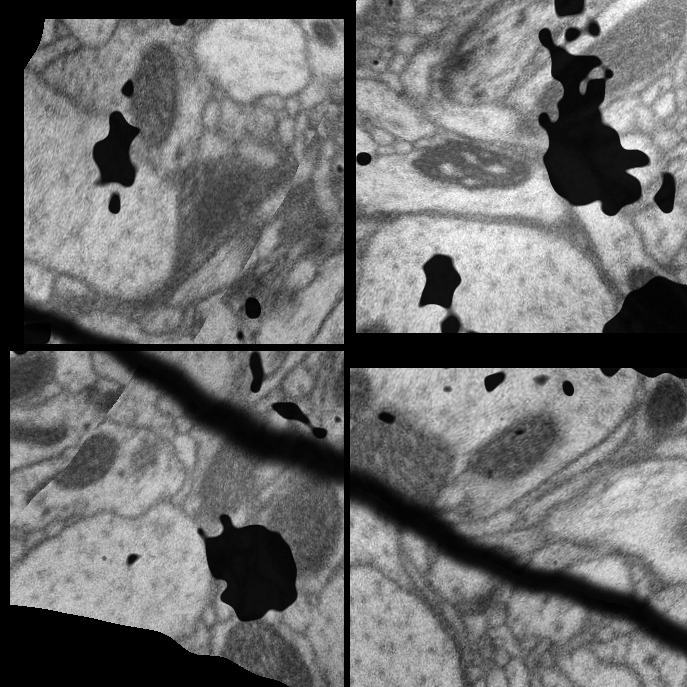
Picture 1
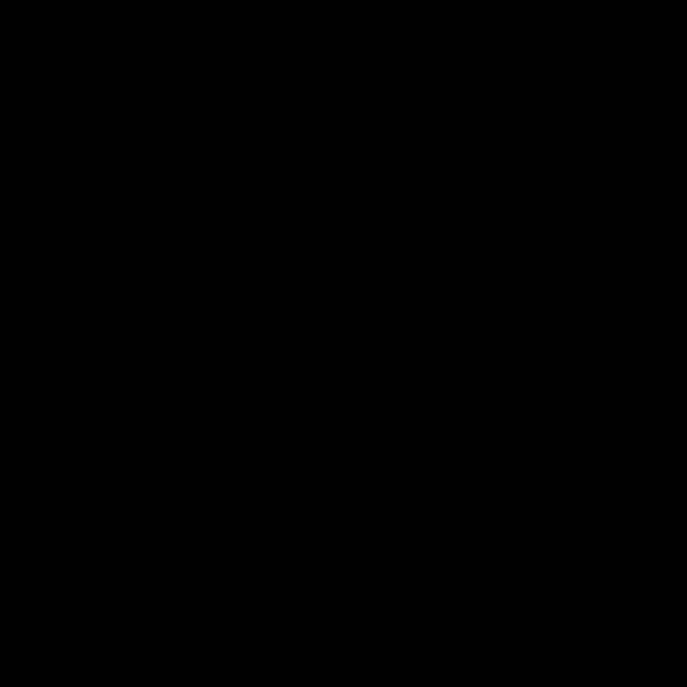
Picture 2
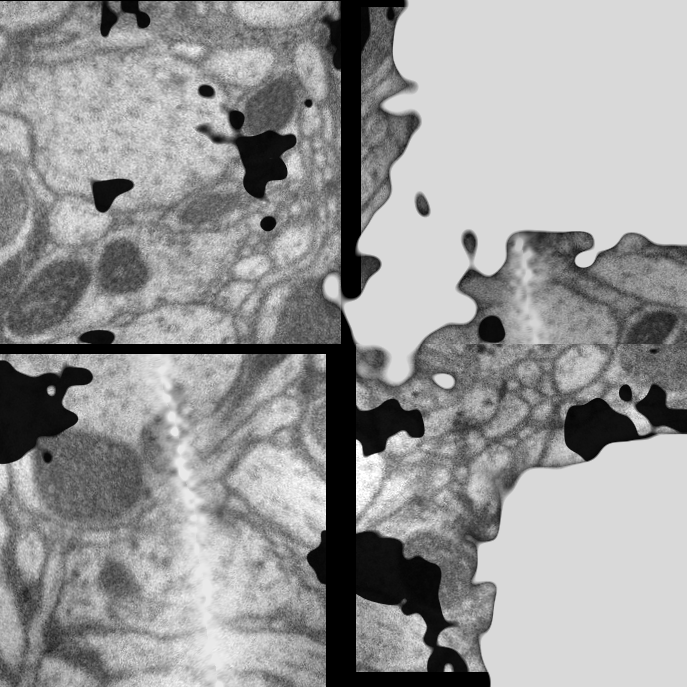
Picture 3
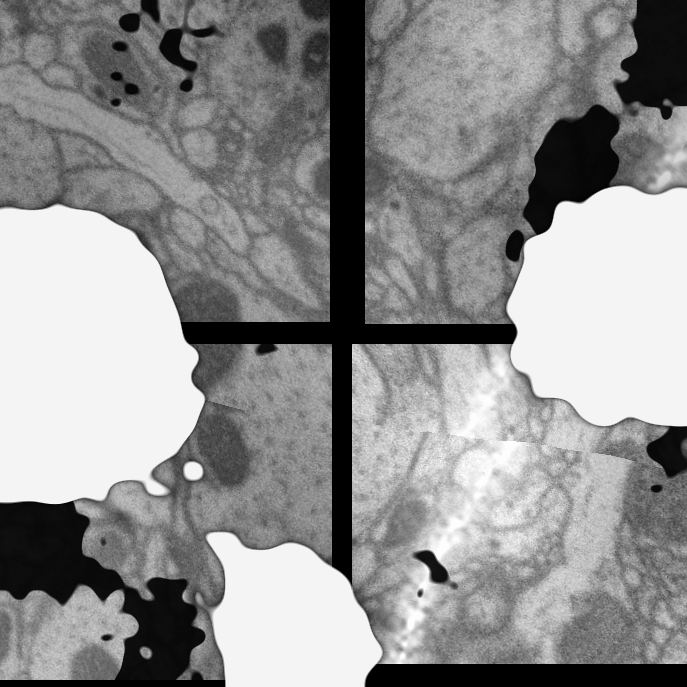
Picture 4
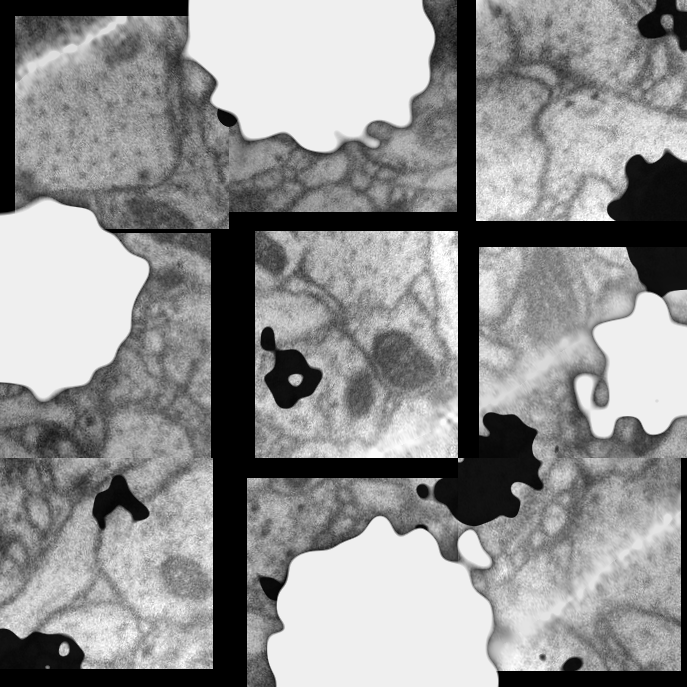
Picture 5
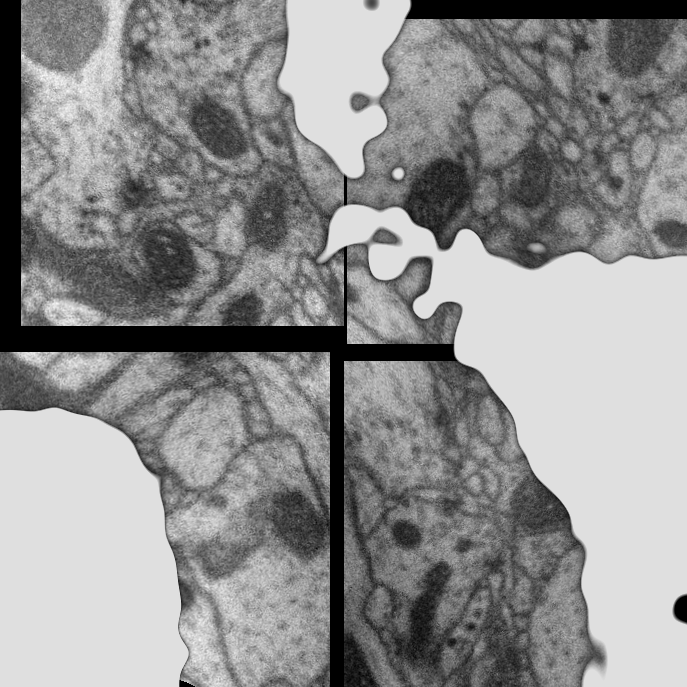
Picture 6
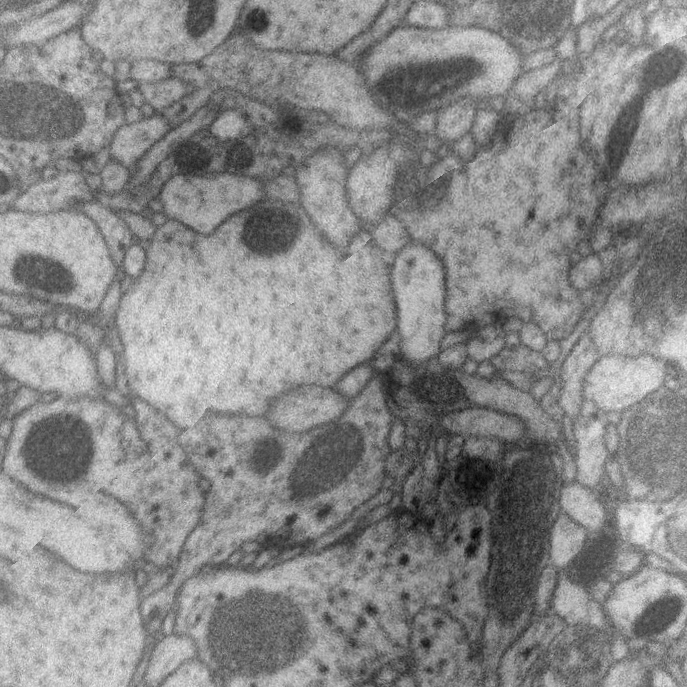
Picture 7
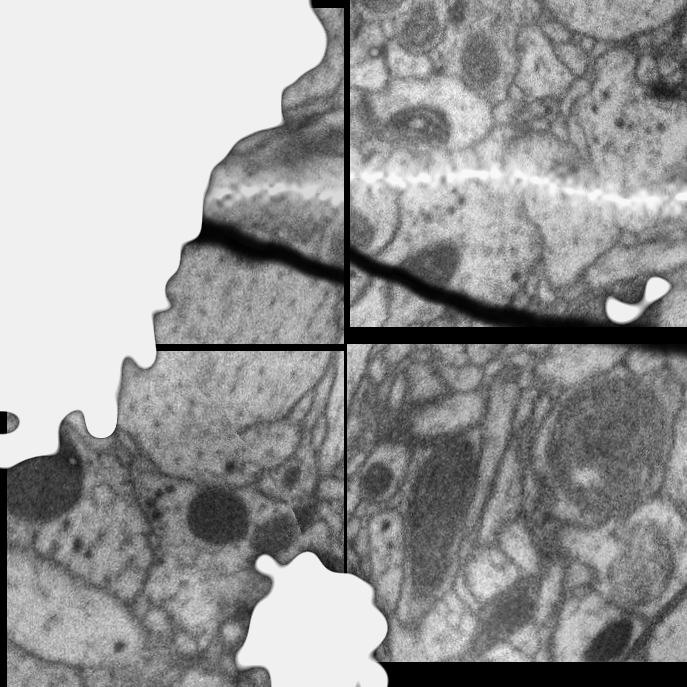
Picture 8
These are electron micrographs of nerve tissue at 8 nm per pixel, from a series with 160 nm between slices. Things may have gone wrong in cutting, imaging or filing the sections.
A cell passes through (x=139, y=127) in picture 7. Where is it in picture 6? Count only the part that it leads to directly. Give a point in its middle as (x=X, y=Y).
(x=558, y=72)

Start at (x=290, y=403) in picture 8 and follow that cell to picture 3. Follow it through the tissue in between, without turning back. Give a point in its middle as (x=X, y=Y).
(x=100, y=405)

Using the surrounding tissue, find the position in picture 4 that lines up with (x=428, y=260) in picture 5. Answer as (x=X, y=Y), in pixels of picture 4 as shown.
(x=56, y=124)

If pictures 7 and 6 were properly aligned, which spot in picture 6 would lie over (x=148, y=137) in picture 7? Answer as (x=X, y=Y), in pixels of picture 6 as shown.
(x=571, y=135)

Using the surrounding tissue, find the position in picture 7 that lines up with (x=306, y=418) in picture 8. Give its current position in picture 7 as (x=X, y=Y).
(x=376, y=374)

